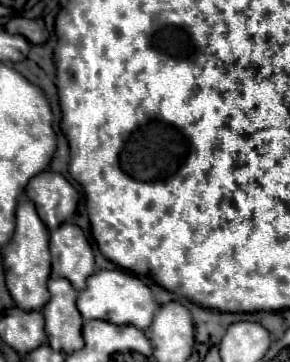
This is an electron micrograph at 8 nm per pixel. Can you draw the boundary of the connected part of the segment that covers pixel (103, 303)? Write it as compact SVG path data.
M98 270L88 278L88 286L78 292L78 308L86 320L106 320L118 326L132 324L140 330L148 328L154 318L156 302L150 288L126 270Z

